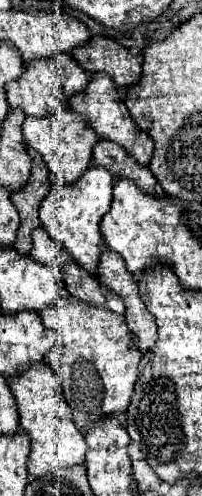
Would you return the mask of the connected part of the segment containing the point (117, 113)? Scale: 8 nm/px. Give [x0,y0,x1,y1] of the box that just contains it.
[71,75,153,167]

